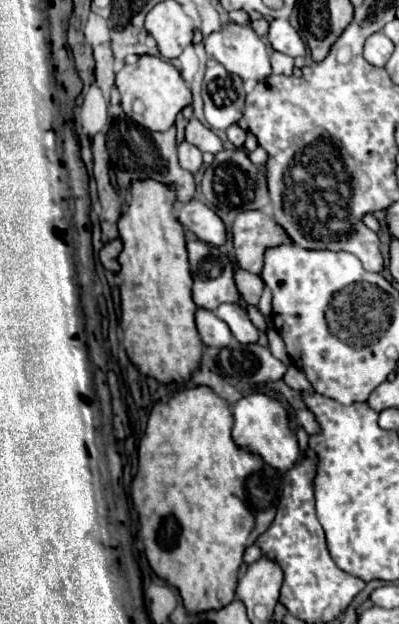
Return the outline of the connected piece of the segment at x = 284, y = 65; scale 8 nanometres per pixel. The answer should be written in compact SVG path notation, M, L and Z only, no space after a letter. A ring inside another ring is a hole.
M273 52L273 54L271 54L271 66L273 66L273 72L275 72L275 74L291 76L295 64L293 64L293 58L291 58L291 56L281 54L281 52Z

